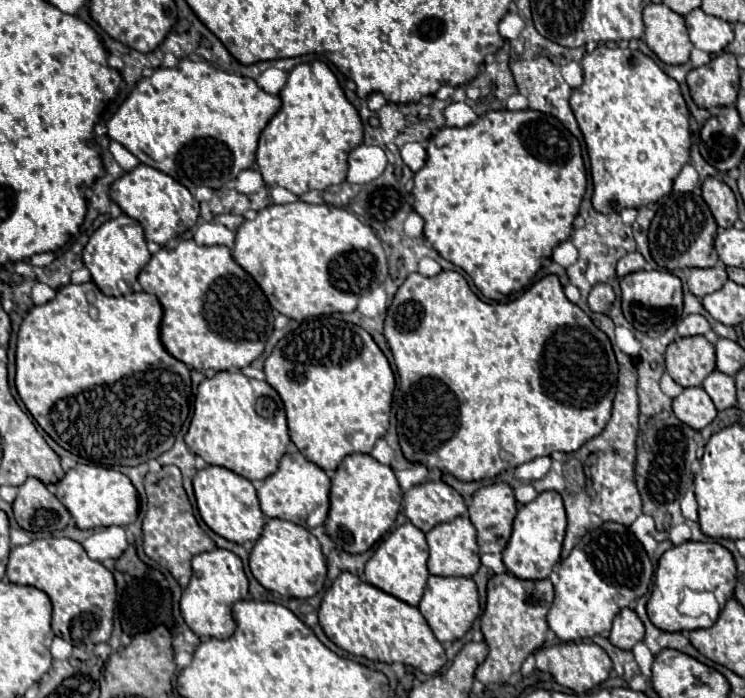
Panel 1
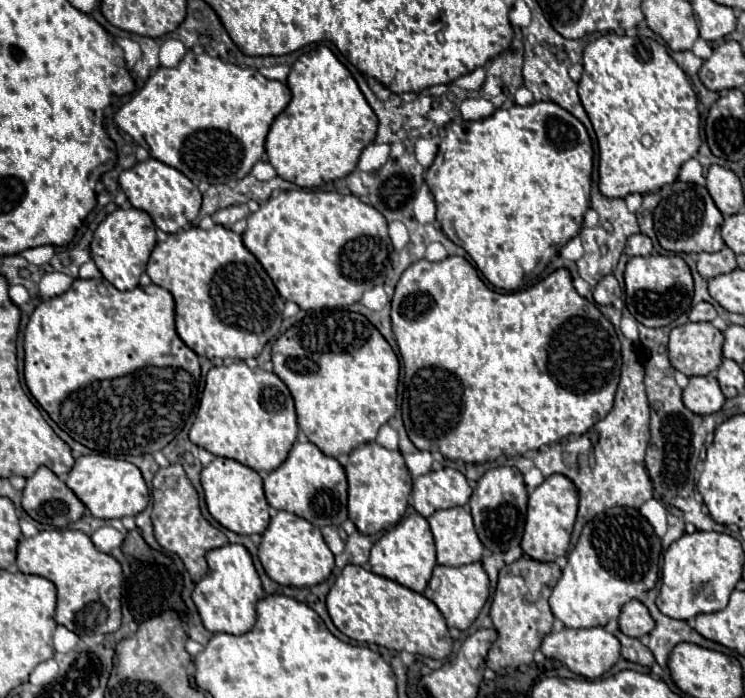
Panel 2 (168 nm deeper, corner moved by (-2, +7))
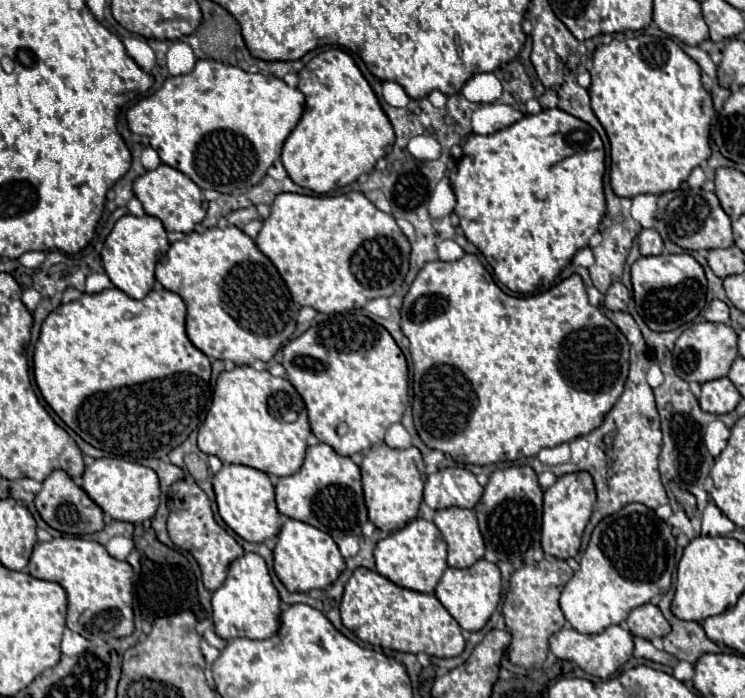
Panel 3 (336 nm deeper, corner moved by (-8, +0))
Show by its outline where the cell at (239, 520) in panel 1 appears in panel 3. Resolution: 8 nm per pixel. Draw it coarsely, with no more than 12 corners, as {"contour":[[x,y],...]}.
{"contour":[[223,464],[213,478],[219,514],[247,542],[281,530],[265,472]]}

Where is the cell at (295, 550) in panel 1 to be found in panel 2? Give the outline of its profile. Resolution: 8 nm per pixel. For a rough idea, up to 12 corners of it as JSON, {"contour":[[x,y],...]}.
{"contour":[[277,511],[259,545],[279,585],[313,587],[335,563],[319,527]]}

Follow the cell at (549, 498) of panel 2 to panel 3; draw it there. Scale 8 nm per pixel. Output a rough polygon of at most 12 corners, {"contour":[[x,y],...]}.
{"contour":[[589,472],[545,490],[541,546],[569,558],[581,548],[595,504]]}

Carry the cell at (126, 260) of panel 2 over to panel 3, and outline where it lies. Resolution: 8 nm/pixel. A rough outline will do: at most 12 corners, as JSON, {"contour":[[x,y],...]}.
{"contour":[[127,214],[101,250],[105,272],[127,296],[153,288],[169,248],[159,218]]}

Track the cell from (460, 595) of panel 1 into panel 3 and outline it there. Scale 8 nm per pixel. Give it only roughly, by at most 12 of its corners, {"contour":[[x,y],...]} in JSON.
{"contour":[[485,558],[447,568],[435,596],[463,630],[481,630],[501,600]]}

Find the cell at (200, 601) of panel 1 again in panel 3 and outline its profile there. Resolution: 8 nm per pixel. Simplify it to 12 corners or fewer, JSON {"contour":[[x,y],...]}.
{"contour":[[259,554],[213,592],[217,636],[271,638],[281,598]]}

